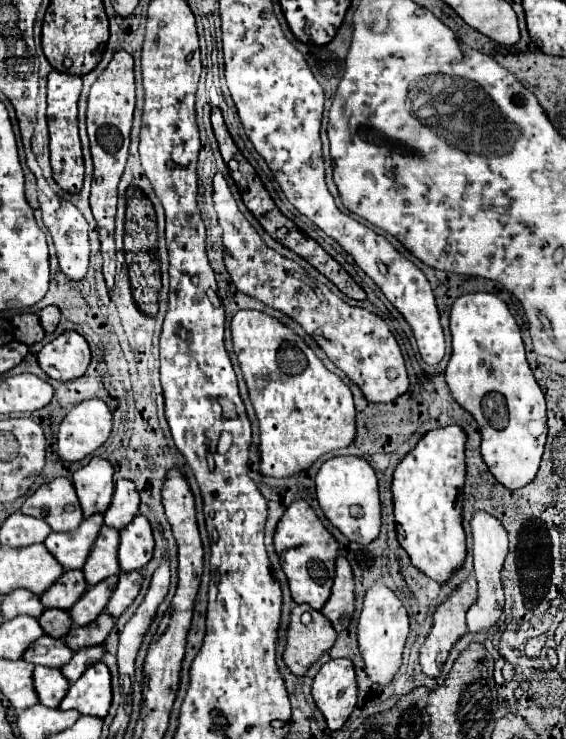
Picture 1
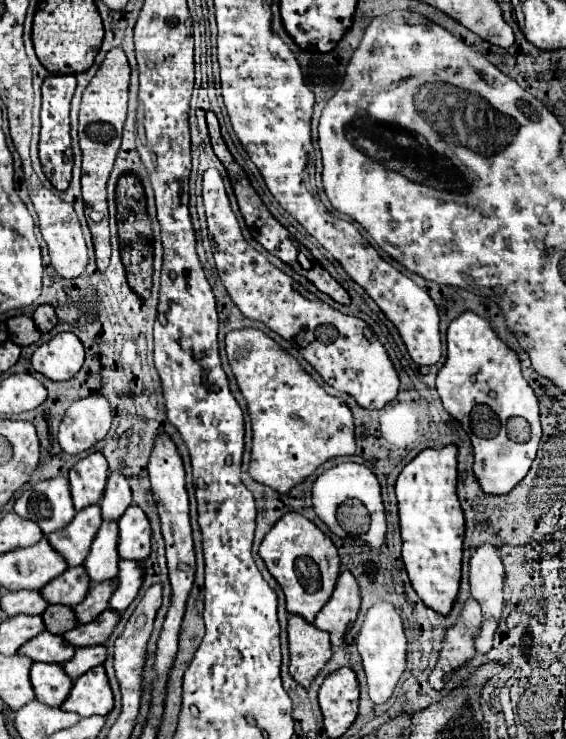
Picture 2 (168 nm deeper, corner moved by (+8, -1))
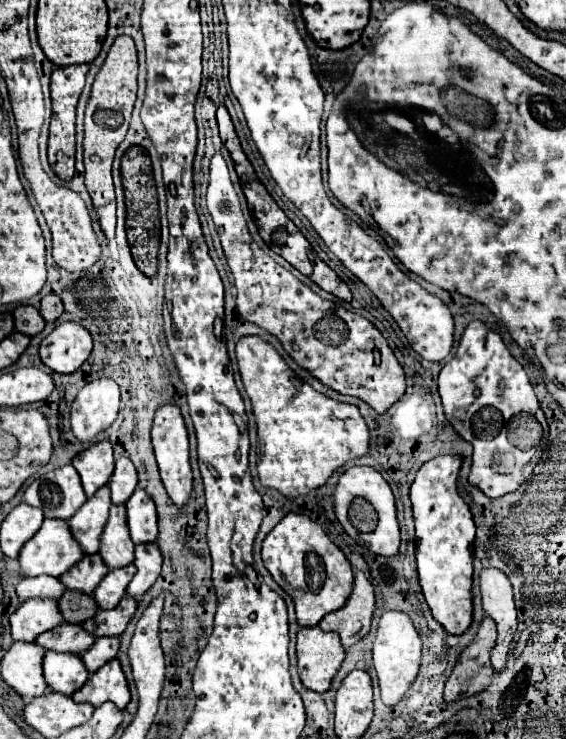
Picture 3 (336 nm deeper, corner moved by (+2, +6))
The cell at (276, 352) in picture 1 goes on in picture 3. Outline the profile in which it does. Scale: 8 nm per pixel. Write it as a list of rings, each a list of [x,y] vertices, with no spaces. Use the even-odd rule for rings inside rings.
[[[259,335],[241,337],[235,349],[239,373],[251,399],[259,431],[261,451],[257,471],[261,485],[273,487],[285,497],[305,495],[321,487],[337,467],[367,453],[369,429],[357,405],[341,403],[315,391],[299,379],[275,347]]]

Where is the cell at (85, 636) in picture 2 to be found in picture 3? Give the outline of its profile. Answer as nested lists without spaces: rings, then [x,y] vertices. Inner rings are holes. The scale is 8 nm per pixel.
[[[123,597],[119,601],[119,605],[111,611],[101,611],[91,617],[91,621],[83,623],[83,629],[87,629],[87,633],[91,633],[93,637],[105,637],[105,635],[121,635],[129,623],[129,619],[133,617],[137,609],[137,601],[133,597]]]

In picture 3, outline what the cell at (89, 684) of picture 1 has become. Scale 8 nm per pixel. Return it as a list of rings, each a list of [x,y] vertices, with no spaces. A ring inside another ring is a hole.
[[[111,659],[107,665],[97,669],[87,679],[87,683],[73,693],[75,703],[89,703],[93,707],[99,707],[101,703],[111,701],[119,709],[125,709],[129,699],[131,699],[129,687],[117,659]]]

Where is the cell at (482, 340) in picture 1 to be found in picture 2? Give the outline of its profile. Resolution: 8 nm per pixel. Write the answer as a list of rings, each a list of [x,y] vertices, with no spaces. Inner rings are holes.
[[[463,312],[459,318],[455,318],[449,324],[447,330],[447,360],[443,368],[437,374],[437,392],[439,398],[445,406],[445,410],[463,426],[467,432],[471,444],[473,444],[473,474],[485,494],[501,496],[509,494],[529,472],[531,462],[535,460],[535,452],[541,440],[541,424],[539,424],[539,406],[537,406],[537,396],[527,384],[527,380],[521,374],[519,358],[517,354],[495,336],[495,332],[489,326],[489,320],[473,314],[473,312]],[[511,418],[525,418],[531,426],[531,440],[529,442],[515,442],[507,434],[507,422]]]

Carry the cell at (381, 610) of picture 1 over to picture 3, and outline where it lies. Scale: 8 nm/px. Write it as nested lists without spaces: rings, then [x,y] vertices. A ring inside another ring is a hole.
[[[385,611],[379,619],[377,637],[373,643],[373,665],[379,677],[381,699],[385,705],[395,705],[405,695],[405,691],[417,677],[419,663],[421,663],[421,639],[411,619],[407,617],[407,613],[401,611]]]

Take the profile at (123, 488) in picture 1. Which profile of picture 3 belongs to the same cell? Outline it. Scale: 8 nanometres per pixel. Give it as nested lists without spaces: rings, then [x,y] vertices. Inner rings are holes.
[[[121,457],[115,463],[115,471],[113,471],[113,477],[109,481],[111,501],[115,505],[125,505],[129,501],[129,497],[133,495],[135,487],[137,487],[137,471],[129,459]]]

